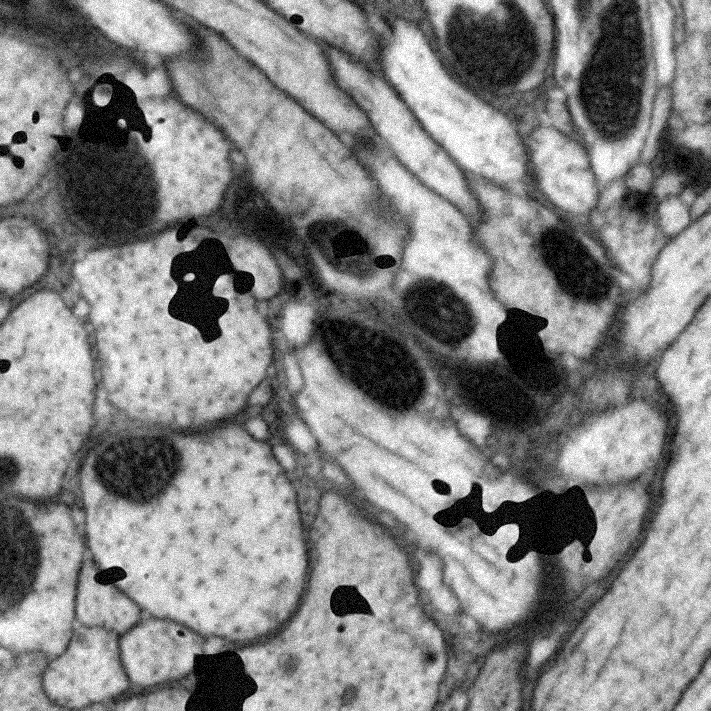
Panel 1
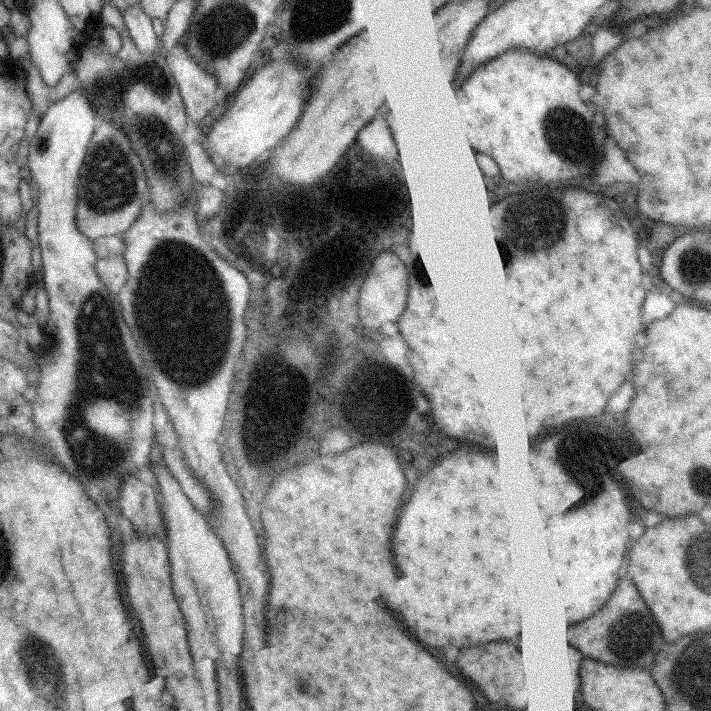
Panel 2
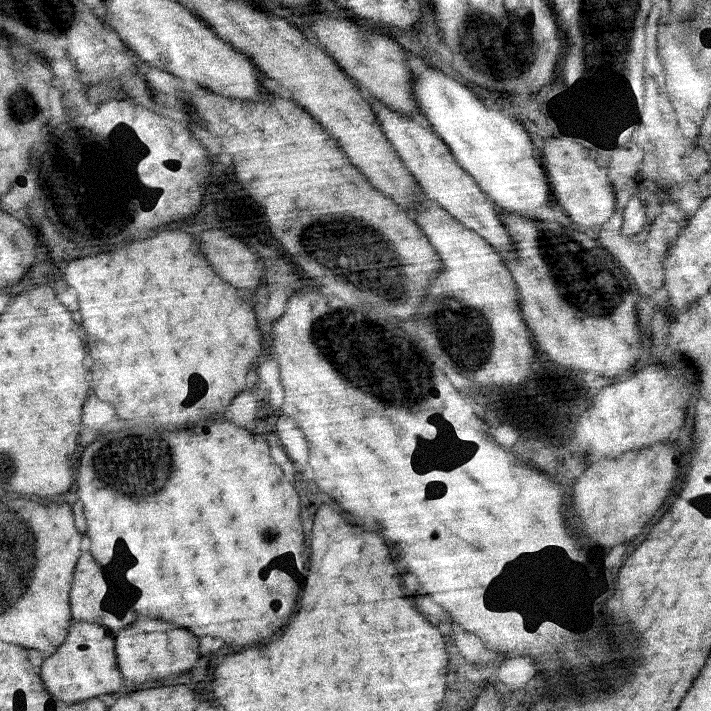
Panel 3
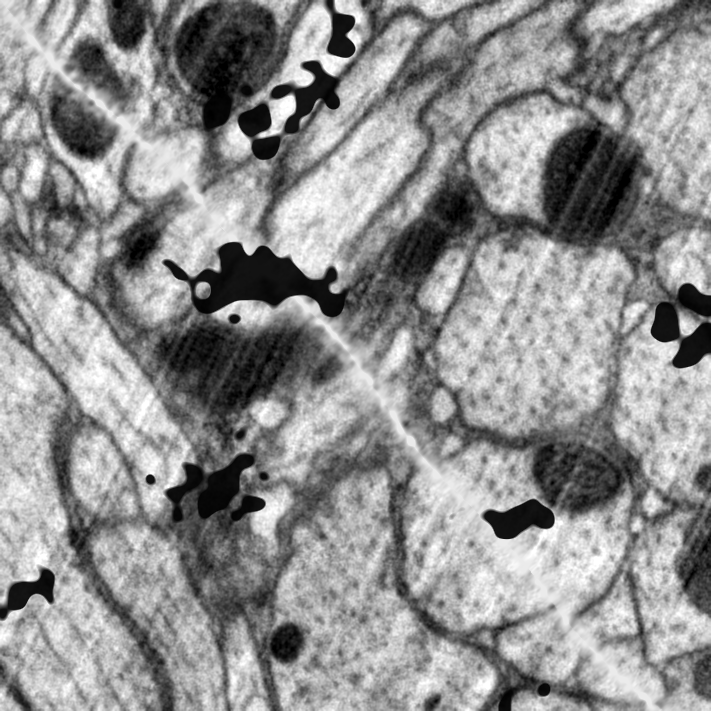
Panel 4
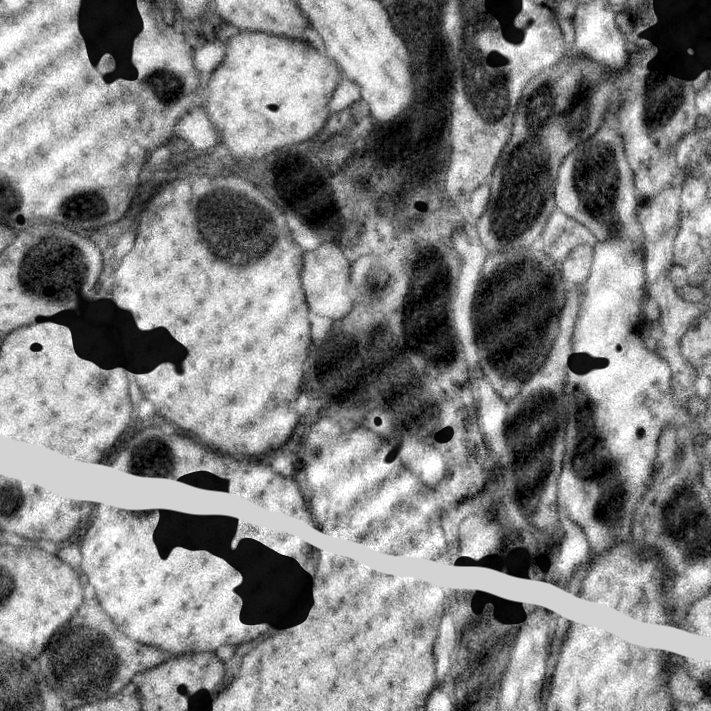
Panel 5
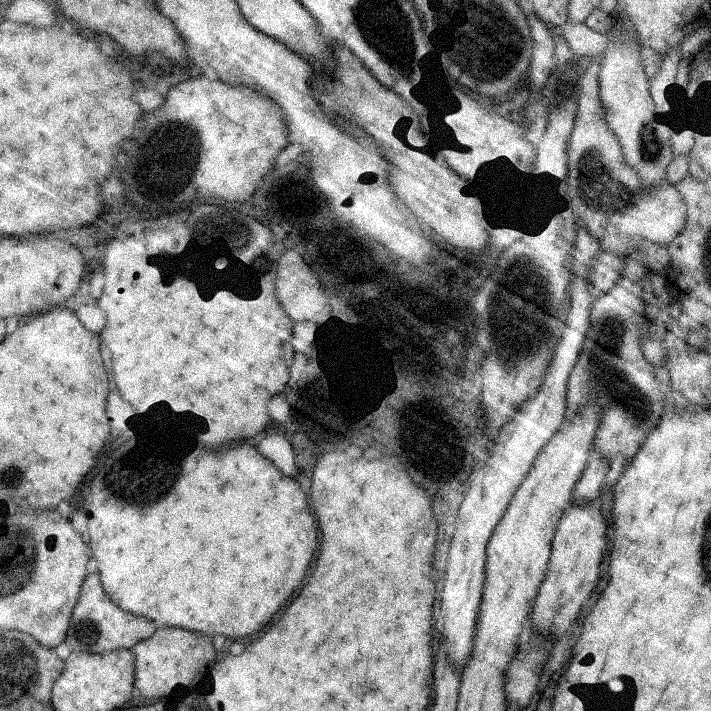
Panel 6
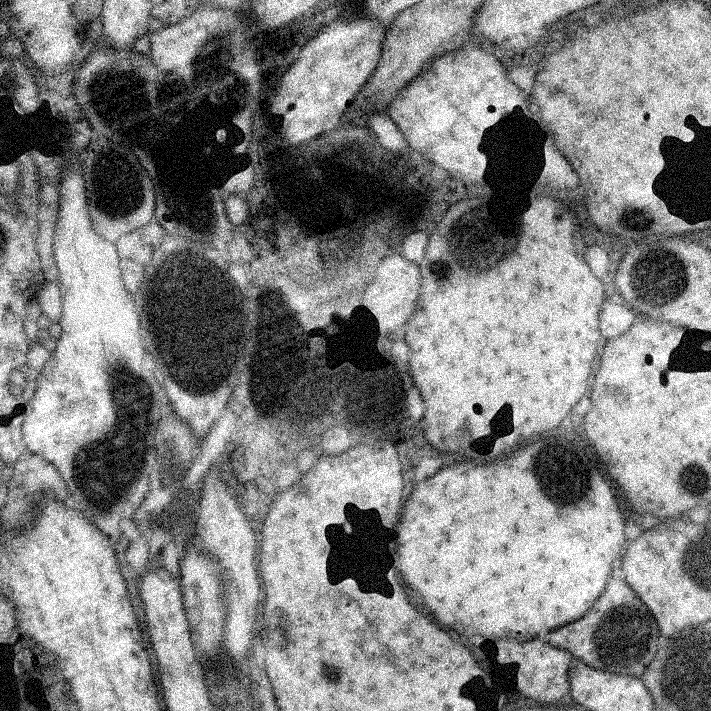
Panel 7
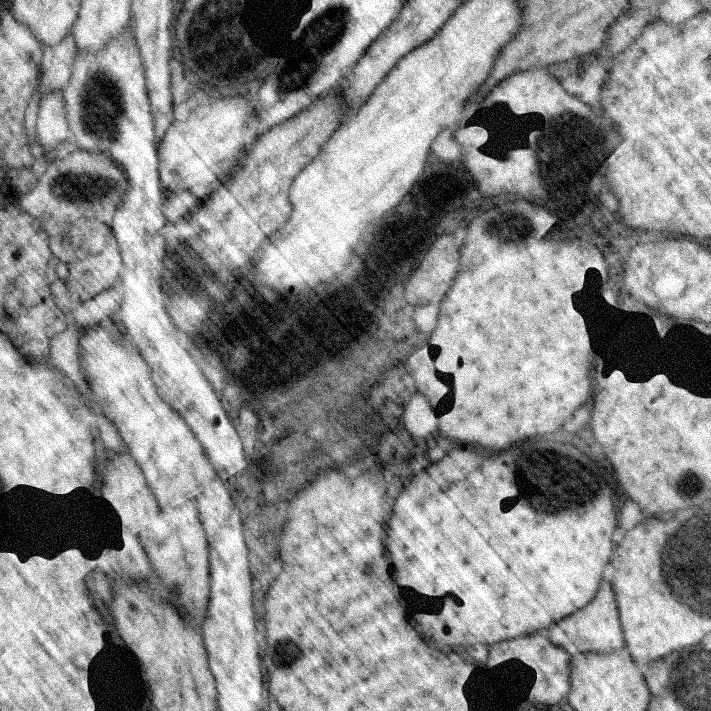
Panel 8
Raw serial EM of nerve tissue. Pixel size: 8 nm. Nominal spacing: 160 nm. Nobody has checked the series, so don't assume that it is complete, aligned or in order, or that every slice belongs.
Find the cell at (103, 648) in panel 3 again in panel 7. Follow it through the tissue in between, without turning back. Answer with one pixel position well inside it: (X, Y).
(625, 700)

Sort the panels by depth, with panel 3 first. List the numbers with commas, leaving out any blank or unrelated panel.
3, 1, 4, 8, 6, 2, 7, 5

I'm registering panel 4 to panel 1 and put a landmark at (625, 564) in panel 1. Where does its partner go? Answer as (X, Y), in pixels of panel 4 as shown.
(79, 558)

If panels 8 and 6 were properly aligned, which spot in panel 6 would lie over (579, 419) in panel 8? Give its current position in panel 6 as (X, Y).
(119, 409)

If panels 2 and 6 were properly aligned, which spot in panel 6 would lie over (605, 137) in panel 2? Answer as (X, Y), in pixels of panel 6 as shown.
(146, 149)

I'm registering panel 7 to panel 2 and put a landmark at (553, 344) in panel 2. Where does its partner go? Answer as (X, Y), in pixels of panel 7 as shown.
(515, 355)

